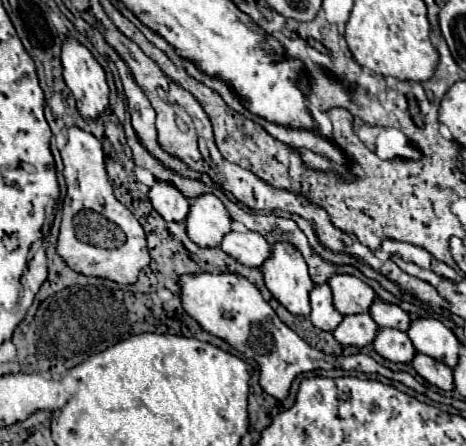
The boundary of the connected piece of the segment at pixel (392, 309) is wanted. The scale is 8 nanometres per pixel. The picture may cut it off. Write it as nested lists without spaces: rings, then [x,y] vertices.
[[[375,300],[369,308],[369,314],[381,328],[397,328],[401,332],[407,332],[407,324],[411,324],[411,318],[405,310],[401,310],[397,304],[387,304],[383,300]]]

